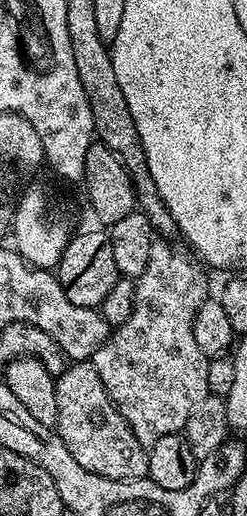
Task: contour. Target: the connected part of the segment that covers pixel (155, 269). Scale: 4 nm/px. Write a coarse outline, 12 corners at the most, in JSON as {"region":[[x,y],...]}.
{"region":[[152,243],[134,310],[92,358],[147,451],[211,396],[192,335],[212,293]]}

